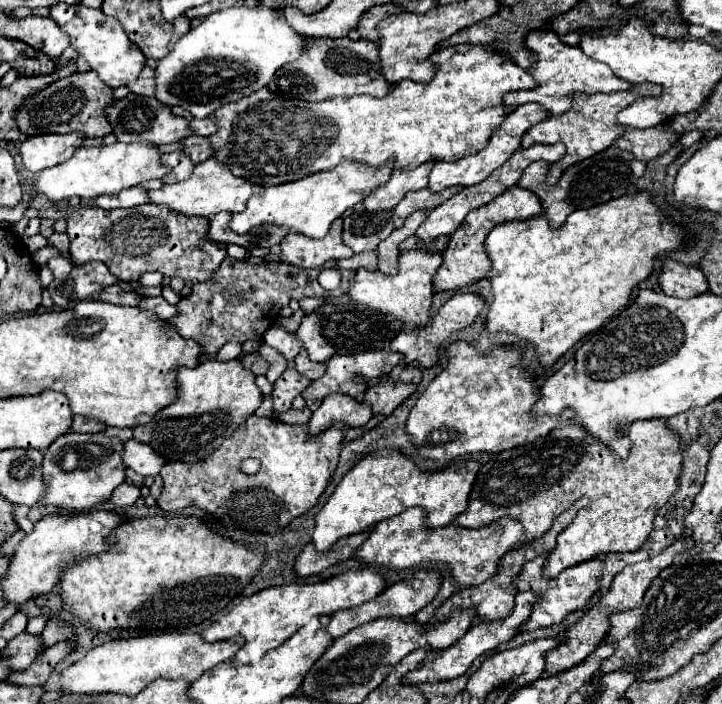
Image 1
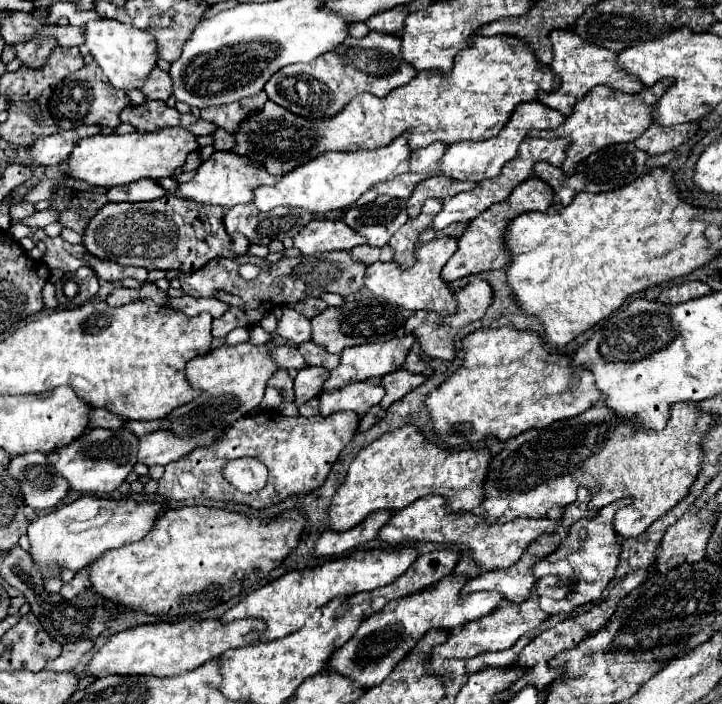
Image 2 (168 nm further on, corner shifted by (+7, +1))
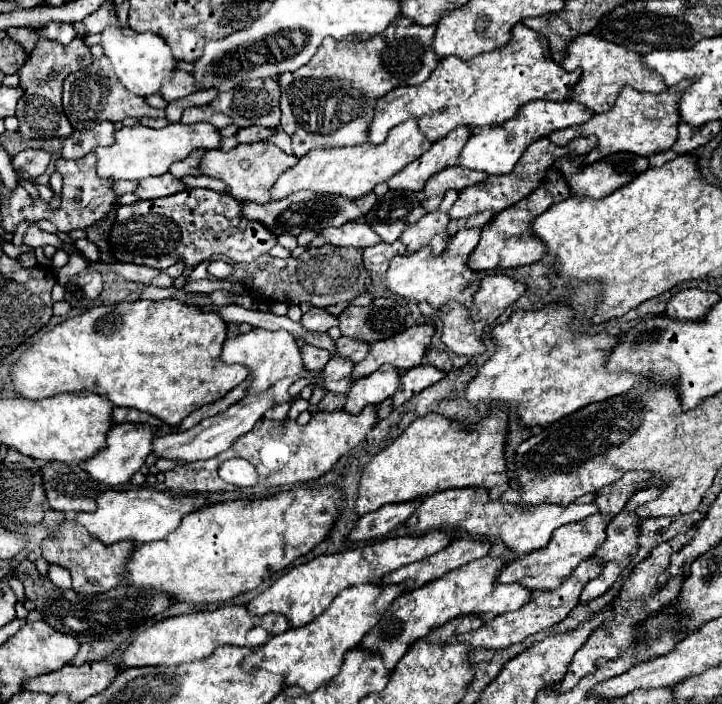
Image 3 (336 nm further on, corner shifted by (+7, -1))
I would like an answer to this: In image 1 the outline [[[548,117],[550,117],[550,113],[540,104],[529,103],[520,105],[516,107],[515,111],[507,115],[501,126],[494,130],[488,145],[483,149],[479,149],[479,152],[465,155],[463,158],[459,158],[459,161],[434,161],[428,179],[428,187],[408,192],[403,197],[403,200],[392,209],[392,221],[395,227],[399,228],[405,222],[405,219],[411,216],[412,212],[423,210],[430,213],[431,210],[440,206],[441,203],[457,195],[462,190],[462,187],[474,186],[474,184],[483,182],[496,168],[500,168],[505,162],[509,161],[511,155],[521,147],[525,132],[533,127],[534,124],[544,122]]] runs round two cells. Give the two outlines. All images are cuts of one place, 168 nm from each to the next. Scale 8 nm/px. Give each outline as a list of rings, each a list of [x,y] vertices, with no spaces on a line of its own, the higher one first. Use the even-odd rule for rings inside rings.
[[[537,103],[523,104],[516,107],[515,111],[507,115],[501,126],[494,130],[488,145],[483,149],[479,149],[479,152],[465,155],[463,158],[459,158],[459,161],[434,161],[428,179],[428,189],[433,192],[441,192],[444,188],[452,186],[469,187],[483,182],[496,168],[500,168],[505,162],[509,161],[511,155],[521,147],[525,132],[534,124],[544,122],[548,117],[550,117],[548,110]]]
[[[462,186],[444,188],[441,192],[433,192],[428,187],[408,192],[403,200],[392,209],[392,221],[395,227],[399,228],[405,222],[405,219],[411,216],[412,212],[423,210],[430,213],[441,203],[457,195],[460,190],[462,190]]]

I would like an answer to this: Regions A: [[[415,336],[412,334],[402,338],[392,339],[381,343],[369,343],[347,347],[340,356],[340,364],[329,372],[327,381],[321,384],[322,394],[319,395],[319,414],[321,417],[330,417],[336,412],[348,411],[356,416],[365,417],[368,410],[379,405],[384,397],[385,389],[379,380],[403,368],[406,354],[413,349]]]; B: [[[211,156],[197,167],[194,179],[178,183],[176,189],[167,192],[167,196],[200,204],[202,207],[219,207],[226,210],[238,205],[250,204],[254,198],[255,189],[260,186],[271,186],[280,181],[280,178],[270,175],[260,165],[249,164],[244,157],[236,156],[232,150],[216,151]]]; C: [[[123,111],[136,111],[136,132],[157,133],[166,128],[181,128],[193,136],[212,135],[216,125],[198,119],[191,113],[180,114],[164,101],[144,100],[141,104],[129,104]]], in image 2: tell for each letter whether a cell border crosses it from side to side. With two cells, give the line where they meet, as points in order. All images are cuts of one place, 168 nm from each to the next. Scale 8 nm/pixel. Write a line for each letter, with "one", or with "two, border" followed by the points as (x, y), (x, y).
A: two, border (377, 381), (370, 379), (352, 382), (340, 388), (323, 392)
B: one
C: one

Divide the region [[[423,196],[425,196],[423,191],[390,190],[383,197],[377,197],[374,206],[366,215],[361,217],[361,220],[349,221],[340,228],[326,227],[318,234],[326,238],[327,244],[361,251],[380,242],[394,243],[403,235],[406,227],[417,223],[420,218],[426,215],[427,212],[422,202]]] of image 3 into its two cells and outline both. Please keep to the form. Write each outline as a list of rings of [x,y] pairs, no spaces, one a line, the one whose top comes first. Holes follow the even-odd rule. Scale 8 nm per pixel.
[[[390,190],[383,197],[377,197],[374,206],[361,220],[380,235],[382,242],[394,243],[406,227],[426,215],[423,196],[423,191]]]
[[[364,220],[349,221],[340,228],[326,227],[318,234],[326,238],[327,244],[361,251],[382,242],[380,235],[374,232]]]

